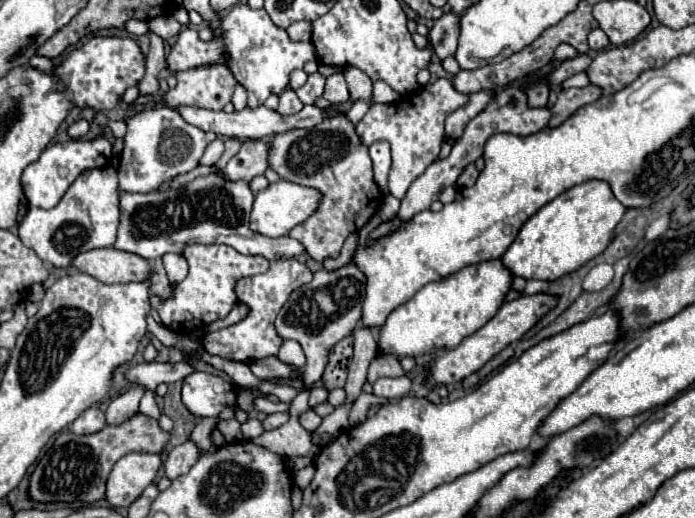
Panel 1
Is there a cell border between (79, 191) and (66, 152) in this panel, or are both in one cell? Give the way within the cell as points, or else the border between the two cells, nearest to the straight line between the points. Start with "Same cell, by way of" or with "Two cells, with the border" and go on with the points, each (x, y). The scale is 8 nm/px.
Two cells, with the border (28, 206), (46, 210), (52, 209), (61, 201), (67, 189), (83, 171), (94, 169), (95, 167), (106, 167), (110, 162)

